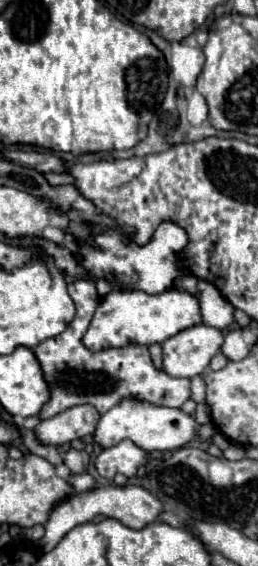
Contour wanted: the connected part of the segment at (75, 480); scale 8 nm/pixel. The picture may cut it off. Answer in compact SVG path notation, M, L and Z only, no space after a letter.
M73 474L71 476L71 486L73 486L73 490L77 492L77 494L81 494L81 492L89 492L89 490L93 490L93 488L97 488L97 480L91 476L91 474Z

